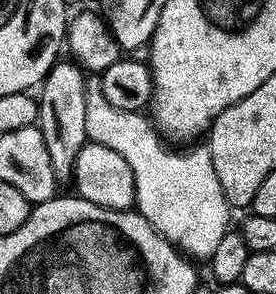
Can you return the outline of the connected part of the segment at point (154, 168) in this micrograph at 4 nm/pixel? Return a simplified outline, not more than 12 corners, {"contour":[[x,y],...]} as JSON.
{"contour":[[85,80],[87,139],[123,156],[135,209],[190,259],[231,229],[208,145],[172,150]]}

